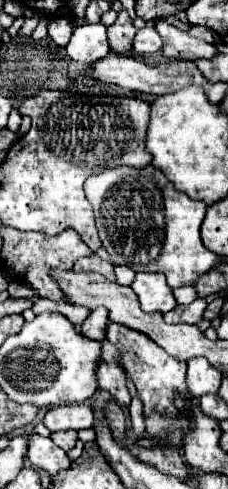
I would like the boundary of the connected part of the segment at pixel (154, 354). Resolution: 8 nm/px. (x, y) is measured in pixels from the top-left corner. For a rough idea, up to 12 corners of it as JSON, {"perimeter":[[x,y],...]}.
{"perimeter":[[110,324],[106,336],[144,404],[146,432],[180,446],[190,422],[186,362],[146,334]]}

